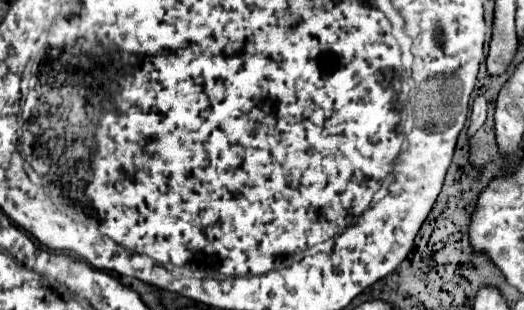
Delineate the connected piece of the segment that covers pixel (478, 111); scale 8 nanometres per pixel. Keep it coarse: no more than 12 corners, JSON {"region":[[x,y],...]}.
{"region":[[477,96],[471,110],[469,138],[485,124],[487,100]]}

